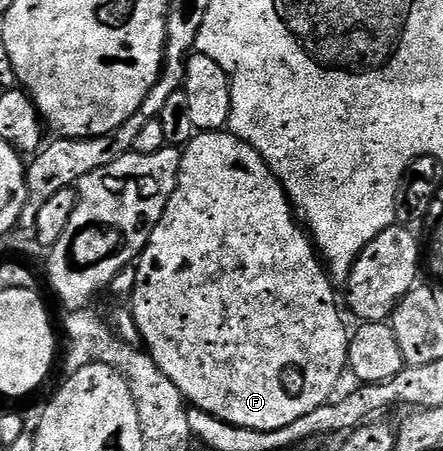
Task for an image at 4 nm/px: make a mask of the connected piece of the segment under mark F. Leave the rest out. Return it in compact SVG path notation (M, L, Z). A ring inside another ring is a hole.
M227 130L196 132L192 139L183 145L174 194L170 194L170 202L166 202L166 210L158 226L154 226L148 244L140 253L140 259L134 267L138 282L134 282L130 311L140 331L143 347L154 358L158 370L162 370L162 374L166 374L166 378L170 378L174 386L178 386L185 401L193 409L208 412L234 426L265 432L290 426L290 422L318 410L318 406L329 403L337 395L336 387L339 386L340 379L346 376L348 367L350 335L349 325L344 325L340 308L336 305L337 285L328 275L325 261L320 259L312 237L298 223L298 217L286 190L280 185L280 180L272 173L262 154L254 150L254 146L242 142L242 138Z

